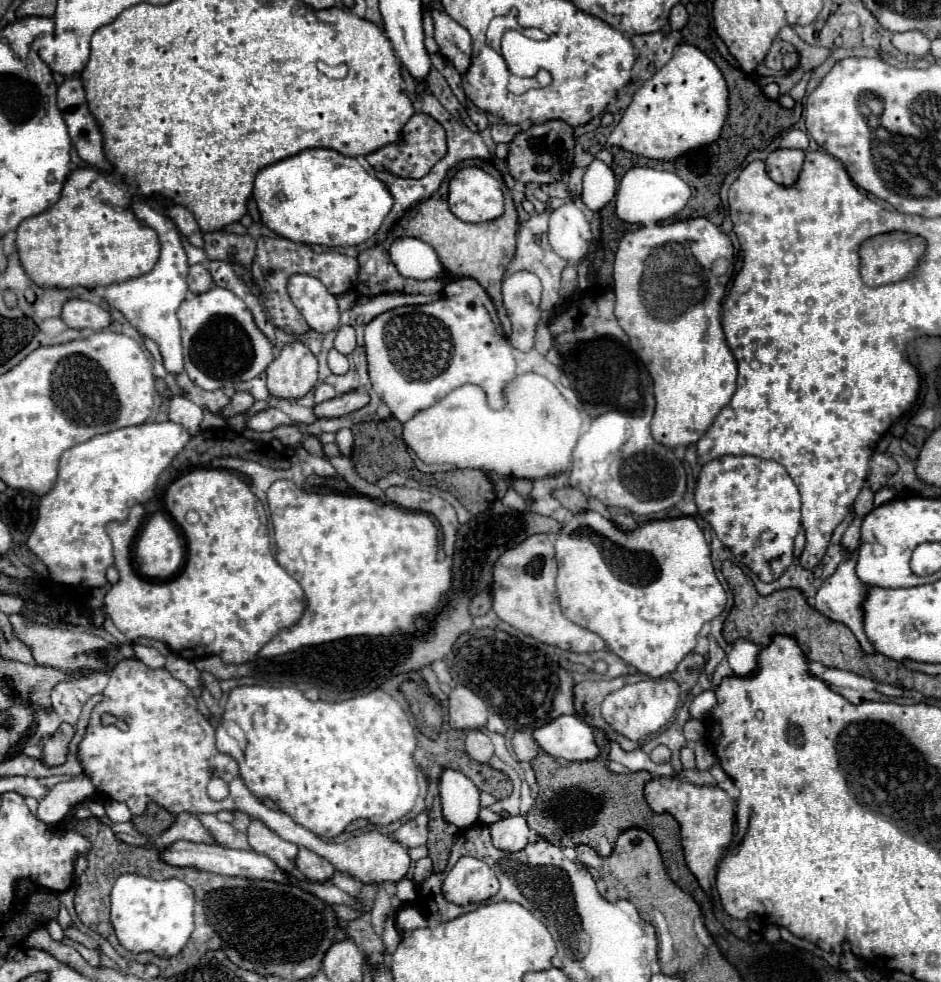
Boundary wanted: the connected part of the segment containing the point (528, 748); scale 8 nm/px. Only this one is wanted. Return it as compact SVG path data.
M514 732L512 748L514 748L518 760L526 760L526 762L530 762L538 754L538 750L540 750L536 740L530 734L526 734L526 732Z

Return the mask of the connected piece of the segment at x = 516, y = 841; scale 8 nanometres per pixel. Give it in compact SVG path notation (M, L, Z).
M512 816L512 818L502 818L494 824L488 826L490 828L490 836L496 848L500 850L512 850L518 852L528 844L528 824L522 816Z

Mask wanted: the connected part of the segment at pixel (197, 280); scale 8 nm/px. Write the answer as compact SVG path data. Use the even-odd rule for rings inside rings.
M192 264L188 274L188 288L194 294L200 294L212 286L212 276L204 264Z

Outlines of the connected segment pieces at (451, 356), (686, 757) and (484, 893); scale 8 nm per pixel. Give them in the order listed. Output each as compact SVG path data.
M420 238L394 240L390 256L402 276L442 280L444 290L436 302L388 310L364 326L364 348L374 392L400 422L464 384L480 386L492 410L504 408L504 388L516 378L516 362L488 292L474 278L450 276L436 250Z
M684 746L684 748L680 750L680 762L682 762L682 768L684 768L684 770L696 768L696 760L694 760L694 750L692 750L692 746Z
M458 860L442 884L448 902L470 904L490 900L498 892L498 878L482 860Z

